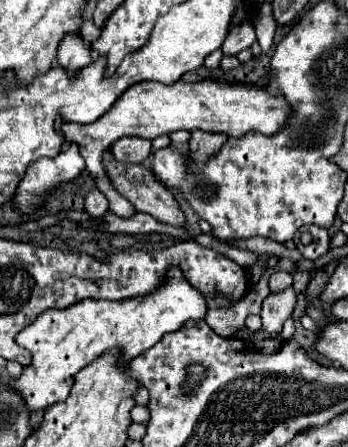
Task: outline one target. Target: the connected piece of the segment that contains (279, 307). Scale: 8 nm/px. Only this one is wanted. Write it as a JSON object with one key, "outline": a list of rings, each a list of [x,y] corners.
{"outline":[[[287,287],[279,293],[269,293],[265,297],[263,309],[261,309],[263,329],[255,333],[253,341],[267,339],[267,337],[279,337],[279,329],[291,317],[291,313],[295,309],[295,303],[297,303],[297,297],[295,297],[293,287]]]}

